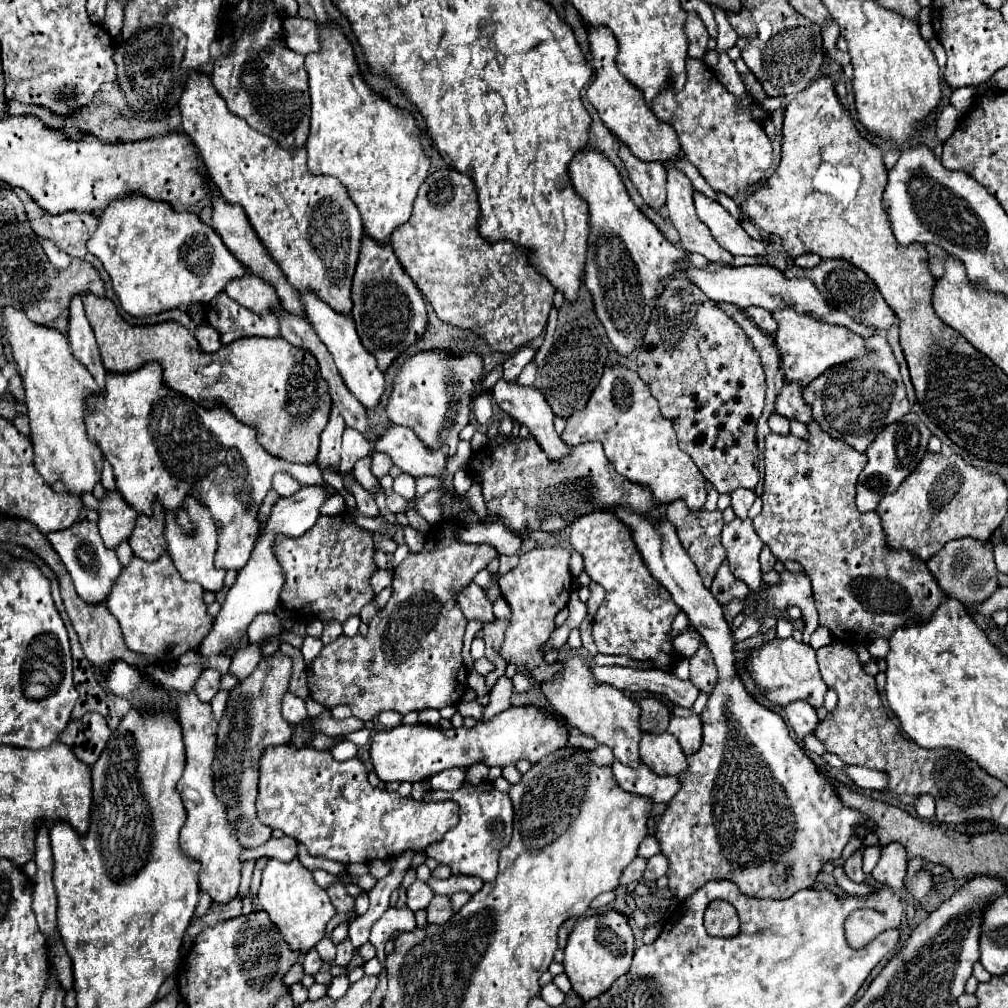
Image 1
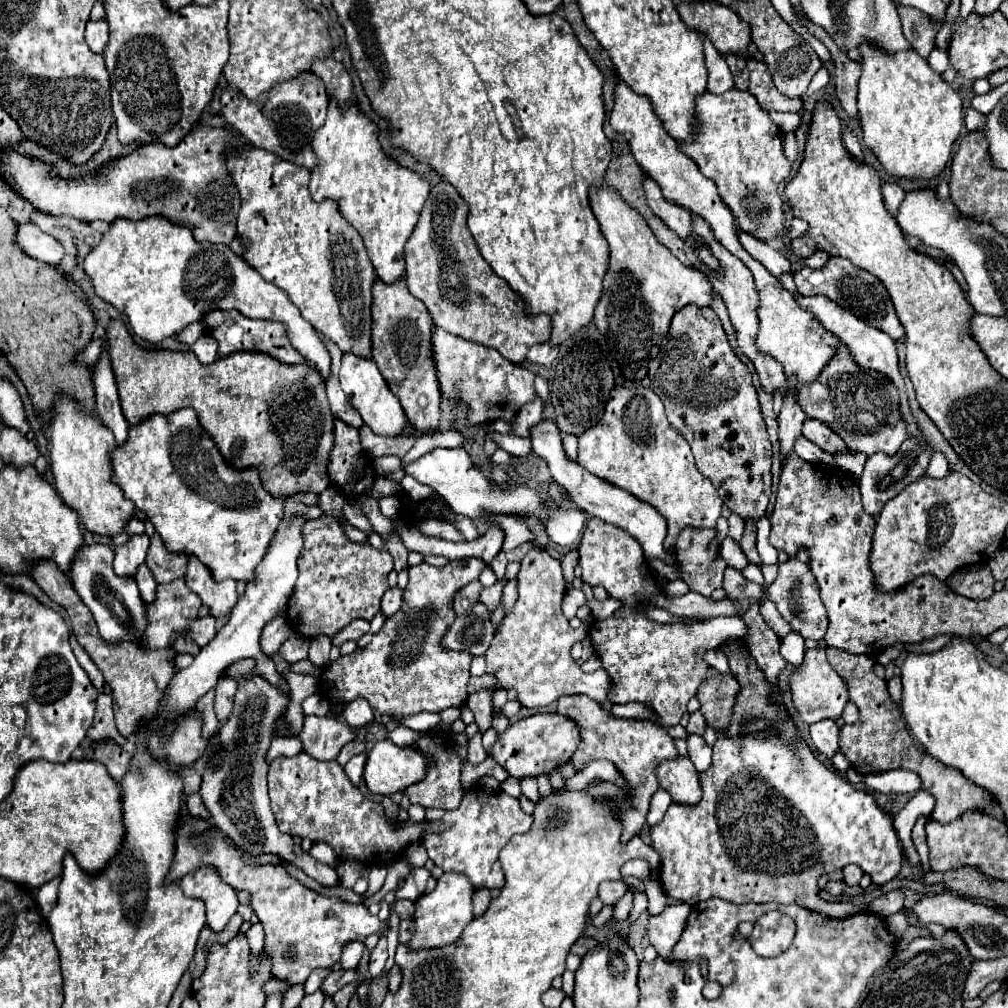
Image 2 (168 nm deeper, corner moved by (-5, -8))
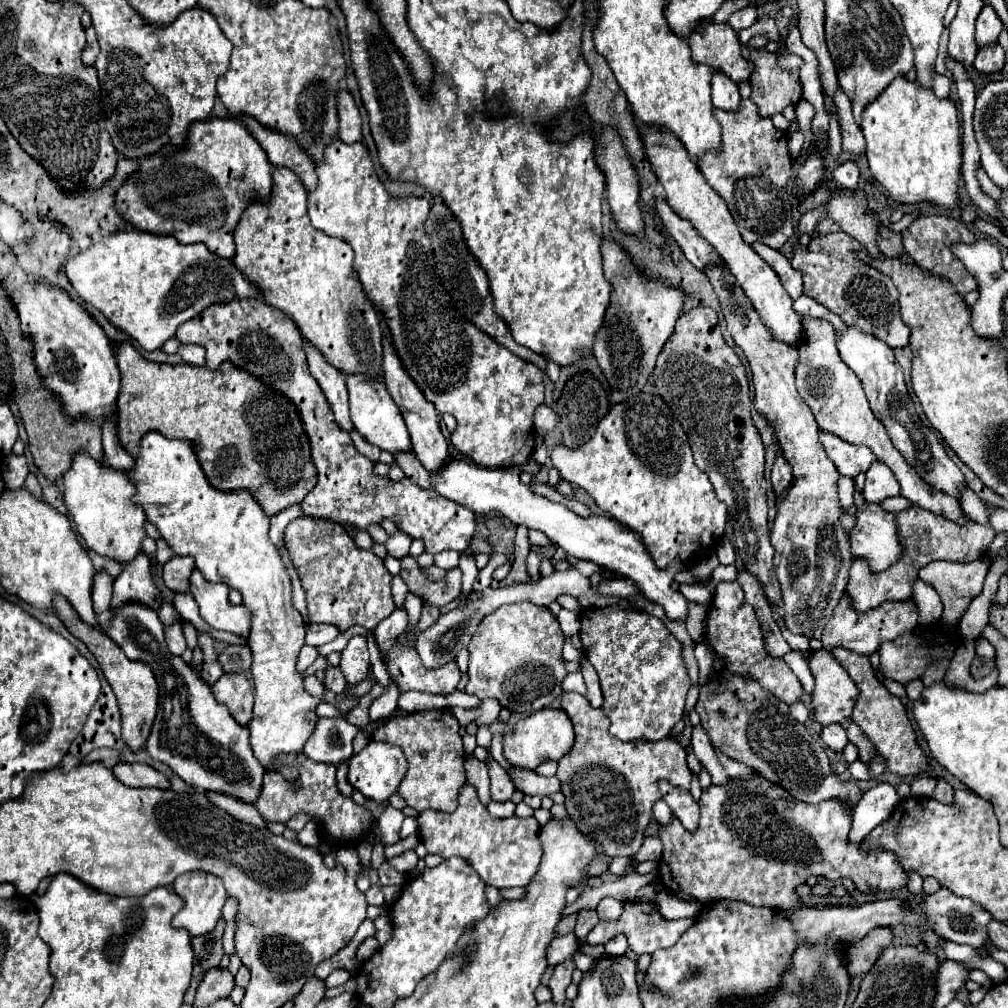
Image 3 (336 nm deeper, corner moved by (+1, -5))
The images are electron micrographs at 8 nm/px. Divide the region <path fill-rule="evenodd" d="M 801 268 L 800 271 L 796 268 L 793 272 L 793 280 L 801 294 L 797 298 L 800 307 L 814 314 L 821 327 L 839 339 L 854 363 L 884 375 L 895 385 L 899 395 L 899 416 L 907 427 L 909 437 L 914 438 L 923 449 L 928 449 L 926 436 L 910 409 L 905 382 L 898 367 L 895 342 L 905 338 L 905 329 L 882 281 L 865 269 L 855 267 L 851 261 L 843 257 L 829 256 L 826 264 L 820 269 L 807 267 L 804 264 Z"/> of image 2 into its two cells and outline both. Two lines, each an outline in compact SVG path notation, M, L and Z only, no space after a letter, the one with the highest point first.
M829 256L820 269L801 265L800 271L794 269L793 276L797 290L803 297L823 295L859 317L861 321L890 335L894 341L905 338L905 329L900 323L892 299L878 277L865 269L855 267L848 259Z
M799 296L797 302L802 309L806 309L814 314L815 319L818 320L821 327L824 327L826 331L830 331L831 334L834 334L835 338L839 339L839 342L841 342L846 350L848 350L848 354L854 363L857 363L859 367L864 367L864 369L872 370L878 374L884 375L884 377L895 385L895 390L897 390L899 395L899 416L901 417L903 424L907 427L909 437L914 438L915 442L917 442L919 446L922 446L923 449L928 449L929 443L927 443L926 436L921 431L909 406L905 382L898 367L899 359L894 339L892 339L890 335L884 333L884 331L879 331L878 328L874 328L861 321L861 319L856 317L856 315L853 315L852 312L843 309L842 306L837 305L826 296Z

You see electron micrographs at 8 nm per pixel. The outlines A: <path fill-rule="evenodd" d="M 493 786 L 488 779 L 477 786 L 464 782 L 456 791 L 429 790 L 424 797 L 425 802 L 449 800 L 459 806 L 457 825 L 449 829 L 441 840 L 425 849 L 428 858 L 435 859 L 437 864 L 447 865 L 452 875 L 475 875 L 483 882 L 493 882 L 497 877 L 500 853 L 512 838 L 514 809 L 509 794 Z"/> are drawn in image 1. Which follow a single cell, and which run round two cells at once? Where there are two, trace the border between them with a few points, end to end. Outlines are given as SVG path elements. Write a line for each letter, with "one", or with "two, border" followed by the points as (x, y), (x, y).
A: one

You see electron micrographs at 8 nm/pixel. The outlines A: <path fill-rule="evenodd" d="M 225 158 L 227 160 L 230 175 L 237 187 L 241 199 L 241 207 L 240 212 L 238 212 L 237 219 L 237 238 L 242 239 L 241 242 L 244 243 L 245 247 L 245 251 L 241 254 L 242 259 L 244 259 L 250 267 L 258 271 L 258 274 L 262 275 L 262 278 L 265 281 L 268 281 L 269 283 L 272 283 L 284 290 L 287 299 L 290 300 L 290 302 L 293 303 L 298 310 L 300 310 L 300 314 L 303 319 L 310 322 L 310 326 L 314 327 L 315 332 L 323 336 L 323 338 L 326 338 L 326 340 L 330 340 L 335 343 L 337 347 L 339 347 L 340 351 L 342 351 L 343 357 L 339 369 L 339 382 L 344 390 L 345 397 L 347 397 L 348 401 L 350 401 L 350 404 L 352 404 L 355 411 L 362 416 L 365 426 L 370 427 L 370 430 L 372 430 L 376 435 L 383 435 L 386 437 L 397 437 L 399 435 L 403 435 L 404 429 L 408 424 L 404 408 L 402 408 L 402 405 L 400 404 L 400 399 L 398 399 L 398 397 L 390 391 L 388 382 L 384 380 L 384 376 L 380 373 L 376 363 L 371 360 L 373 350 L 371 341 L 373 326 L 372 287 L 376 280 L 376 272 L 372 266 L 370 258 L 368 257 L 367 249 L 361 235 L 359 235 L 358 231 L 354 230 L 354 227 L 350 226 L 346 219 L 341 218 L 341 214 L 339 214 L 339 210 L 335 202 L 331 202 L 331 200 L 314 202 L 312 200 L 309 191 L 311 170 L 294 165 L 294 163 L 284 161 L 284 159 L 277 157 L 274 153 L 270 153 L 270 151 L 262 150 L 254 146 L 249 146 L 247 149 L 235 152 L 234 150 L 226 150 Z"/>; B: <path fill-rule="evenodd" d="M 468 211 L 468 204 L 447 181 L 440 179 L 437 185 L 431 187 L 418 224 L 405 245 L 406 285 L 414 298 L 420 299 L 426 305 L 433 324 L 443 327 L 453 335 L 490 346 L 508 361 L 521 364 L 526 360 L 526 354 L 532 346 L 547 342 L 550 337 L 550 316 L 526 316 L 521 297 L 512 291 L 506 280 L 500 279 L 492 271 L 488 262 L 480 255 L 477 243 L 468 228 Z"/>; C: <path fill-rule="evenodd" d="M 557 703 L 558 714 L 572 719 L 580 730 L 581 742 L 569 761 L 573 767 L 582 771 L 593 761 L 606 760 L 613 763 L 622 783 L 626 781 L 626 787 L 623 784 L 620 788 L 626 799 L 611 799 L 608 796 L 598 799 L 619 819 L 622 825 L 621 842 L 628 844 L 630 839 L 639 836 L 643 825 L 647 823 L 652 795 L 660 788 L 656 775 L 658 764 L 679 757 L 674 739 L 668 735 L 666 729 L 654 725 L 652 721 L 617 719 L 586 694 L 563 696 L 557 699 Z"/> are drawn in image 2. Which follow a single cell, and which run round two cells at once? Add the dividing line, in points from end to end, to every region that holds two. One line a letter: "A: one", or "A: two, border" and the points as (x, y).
A: two, border (343, 354), (351, 353), (370, 360)
B: one
C: one

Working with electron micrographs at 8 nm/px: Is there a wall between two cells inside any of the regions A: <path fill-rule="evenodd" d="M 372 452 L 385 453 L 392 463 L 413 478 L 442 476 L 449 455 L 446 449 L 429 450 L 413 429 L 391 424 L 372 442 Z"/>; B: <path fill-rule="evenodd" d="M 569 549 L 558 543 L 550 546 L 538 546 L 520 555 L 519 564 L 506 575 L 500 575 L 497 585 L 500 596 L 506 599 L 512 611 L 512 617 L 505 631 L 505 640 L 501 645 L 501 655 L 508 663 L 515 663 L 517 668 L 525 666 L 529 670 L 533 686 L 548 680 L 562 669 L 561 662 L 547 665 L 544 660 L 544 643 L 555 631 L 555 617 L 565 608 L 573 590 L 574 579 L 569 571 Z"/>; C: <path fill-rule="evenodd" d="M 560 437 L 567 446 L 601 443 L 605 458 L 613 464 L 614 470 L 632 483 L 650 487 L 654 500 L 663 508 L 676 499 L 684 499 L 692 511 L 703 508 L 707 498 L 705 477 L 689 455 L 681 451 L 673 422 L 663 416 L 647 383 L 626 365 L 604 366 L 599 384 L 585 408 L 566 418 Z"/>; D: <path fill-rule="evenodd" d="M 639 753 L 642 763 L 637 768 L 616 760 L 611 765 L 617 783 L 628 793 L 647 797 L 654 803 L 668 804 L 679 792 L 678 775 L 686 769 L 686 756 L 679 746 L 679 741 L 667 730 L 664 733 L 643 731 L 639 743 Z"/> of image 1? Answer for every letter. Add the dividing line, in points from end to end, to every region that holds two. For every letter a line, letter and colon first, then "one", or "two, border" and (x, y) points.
A: one
B: one
C: one
D: two, border (642, 763), (644, 762), (658, 774), (677, 776)

